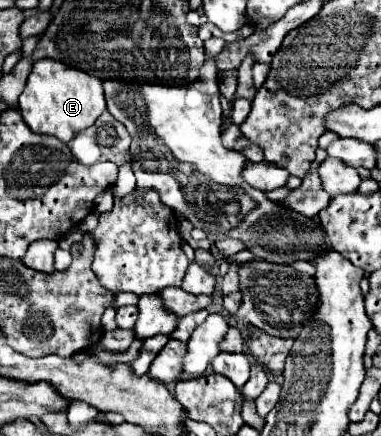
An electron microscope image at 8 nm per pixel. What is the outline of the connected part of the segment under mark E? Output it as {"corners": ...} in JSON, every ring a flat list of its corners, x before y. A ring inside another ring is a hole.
{"corners":[[49,57,33,61,33,71,29,73,27,85,19,97,19,111,29,129,33,133,53,135,65,143,79,131,93,125,93,121,97,121,105,109,107,105,101,79]]}

